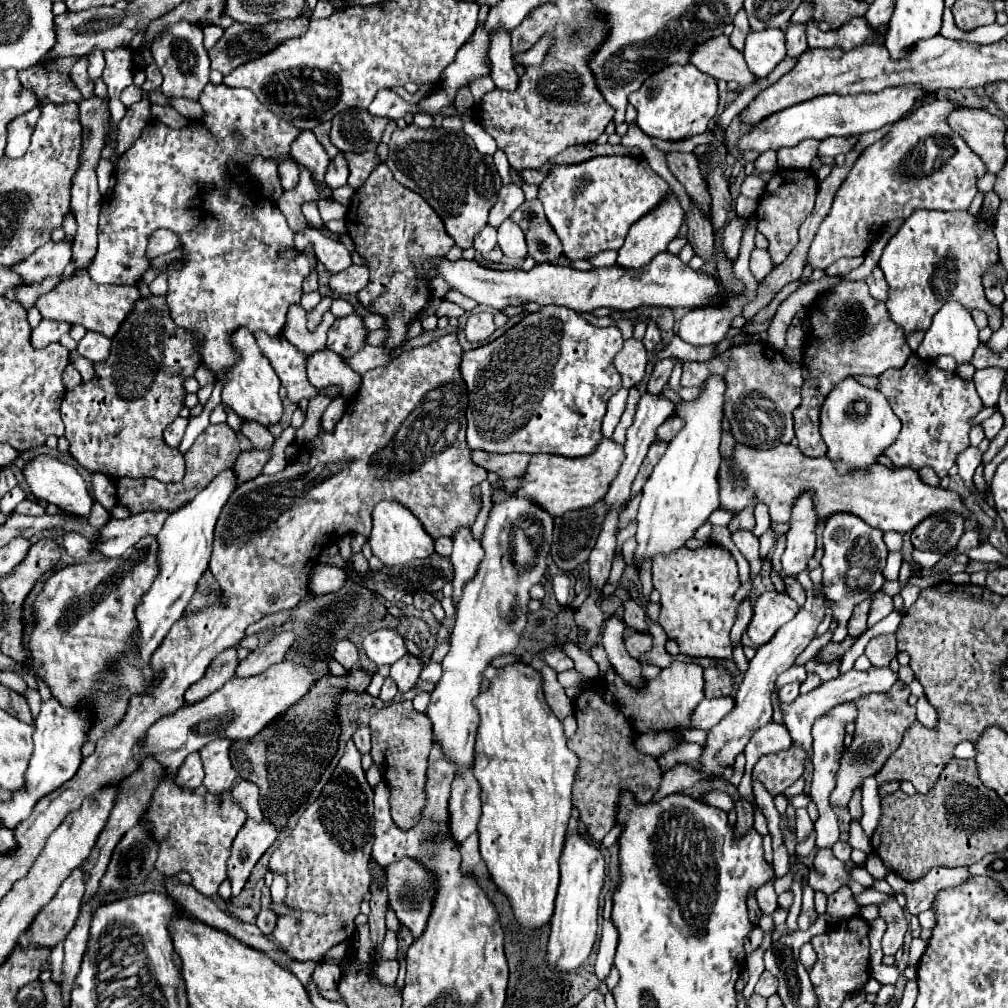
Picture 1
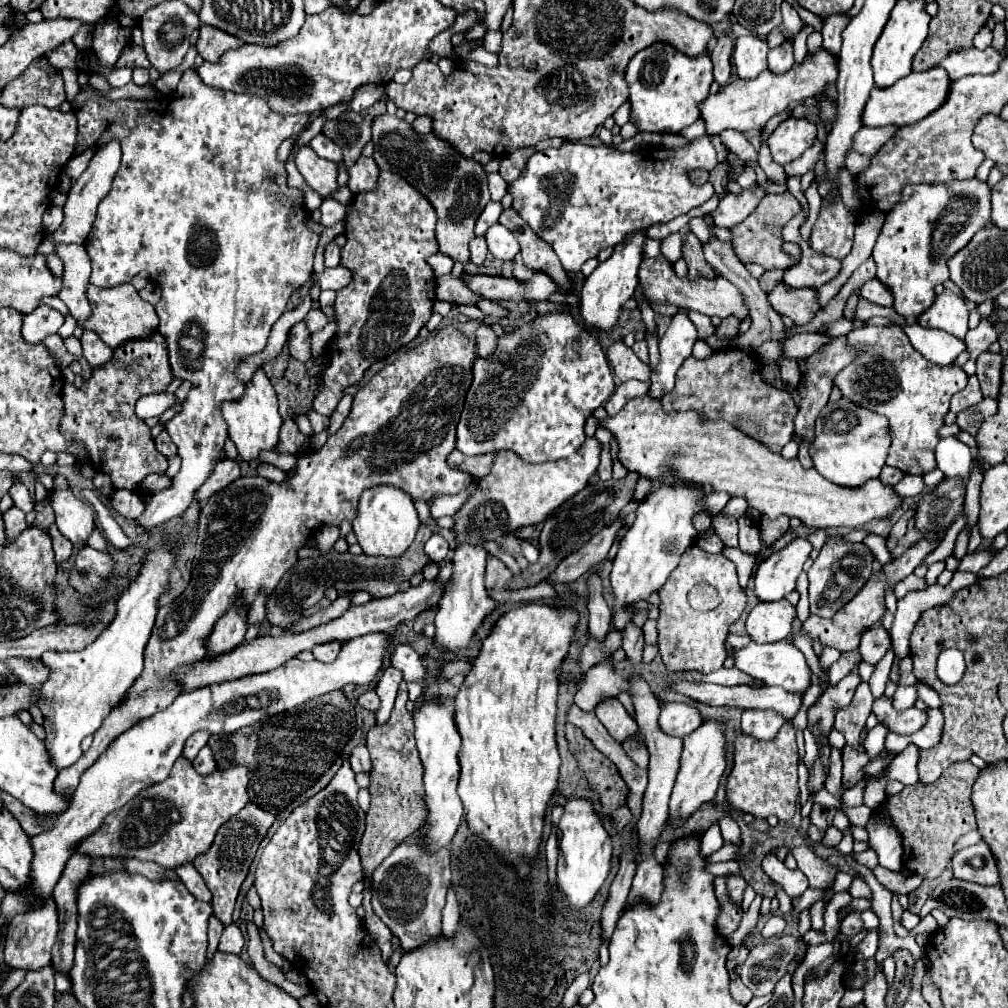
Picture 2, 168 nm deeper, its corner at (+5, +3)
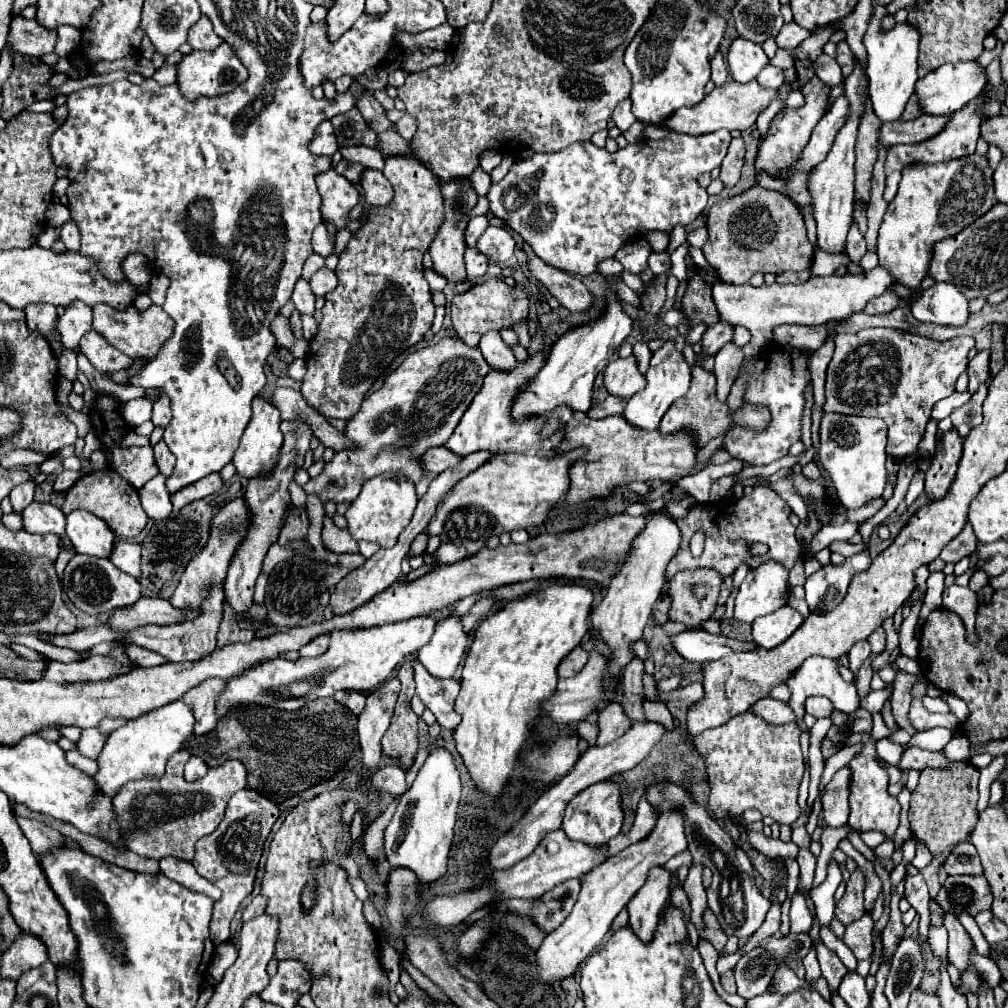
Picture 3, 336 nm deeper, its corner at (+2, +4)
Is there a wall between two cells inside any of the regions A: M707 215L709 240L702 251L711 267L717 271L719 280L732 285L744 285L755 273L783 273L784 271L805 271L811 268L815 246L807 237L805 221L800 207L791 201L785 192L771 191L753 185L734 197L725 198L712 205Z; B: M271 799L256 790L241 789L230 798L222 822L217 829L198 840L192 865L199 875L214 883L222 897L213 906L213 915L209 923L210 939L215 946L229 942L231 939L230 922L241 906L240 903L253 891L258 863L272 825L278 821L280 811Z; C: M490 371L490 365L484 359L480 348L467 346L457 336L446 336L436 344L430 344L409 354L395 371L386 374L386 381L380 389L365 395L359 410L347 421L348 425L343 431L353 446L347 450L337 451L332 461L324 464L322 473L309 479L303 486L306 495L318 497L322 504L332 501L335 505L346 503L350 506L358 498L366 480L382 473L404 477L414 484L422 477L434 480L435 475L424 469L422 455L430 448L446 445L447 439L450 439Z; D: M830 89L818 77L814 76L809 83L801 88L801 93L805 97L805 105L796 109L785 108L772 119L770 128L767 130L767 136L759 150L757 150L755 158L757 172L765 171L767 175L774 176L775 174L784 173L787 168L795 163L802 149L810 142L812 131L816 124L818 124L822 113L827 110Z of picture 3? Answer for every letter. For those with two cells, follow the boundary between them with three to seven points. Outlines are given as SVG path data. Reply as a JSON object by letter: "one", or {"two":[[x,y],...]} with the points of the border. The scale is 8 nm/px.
{"A":"one","B":"one","C":"one","D":"one"}

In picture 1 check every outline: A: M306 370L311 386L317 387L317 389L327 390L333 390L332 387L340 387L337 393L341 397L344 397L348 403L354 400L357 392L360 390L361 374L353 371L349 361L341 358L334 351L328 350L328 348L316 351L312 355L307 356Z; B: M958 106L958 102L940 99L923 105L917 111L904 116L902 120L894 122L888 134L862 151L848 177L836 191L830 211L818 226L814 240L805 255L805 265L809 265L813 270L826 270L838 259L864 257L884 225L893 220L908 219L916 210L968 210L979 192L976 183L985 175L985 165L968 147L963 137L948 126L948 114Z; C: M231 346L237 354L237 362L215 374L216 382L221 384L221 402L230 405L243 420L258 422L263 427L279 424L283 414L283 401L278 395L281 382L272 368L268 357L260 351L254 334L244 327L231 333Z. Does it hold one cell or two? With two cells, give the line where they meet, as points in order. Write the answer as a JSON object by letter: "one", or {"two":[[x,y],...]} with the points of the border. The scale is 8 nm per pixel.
{"A":"one","B":"one","C":"one"}

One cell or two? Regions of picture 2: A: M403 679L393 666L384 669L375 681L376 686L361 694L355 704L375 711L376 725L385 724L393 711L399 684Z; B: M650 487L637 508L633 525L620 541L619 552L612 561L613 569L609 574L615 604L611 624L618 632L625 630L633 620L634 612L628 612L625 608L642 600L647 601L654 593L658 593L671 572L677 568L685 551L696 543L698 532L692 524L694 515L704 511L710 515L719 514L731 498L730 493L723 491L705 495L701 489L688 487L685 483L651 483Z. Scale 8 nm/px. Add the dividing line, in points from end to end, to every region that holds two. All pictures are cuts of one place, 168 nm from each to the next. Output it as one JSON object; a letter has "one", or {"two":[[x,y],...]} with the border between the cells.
{"A":{"two":[[373,687],[375,695],[379,700],[378,707],[373,710]]},"B":"one"}

